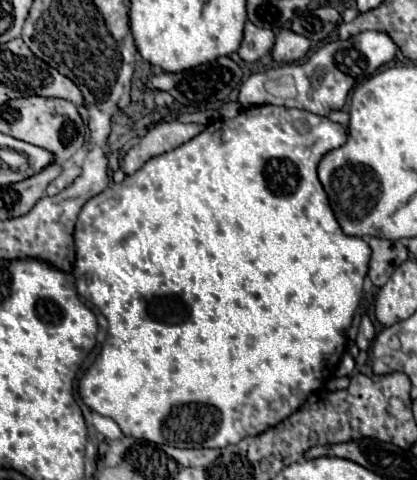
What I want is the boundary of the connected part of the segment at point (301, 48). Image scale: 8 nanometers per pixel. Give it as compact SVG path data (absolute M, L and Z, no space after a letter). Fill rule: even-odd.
M282 30L276 36L272 58L276 62L286 62L288 64L288 62L296 62L296 60L304 58L308 50L310 50L308 38L304 38L300 34L292 34L292 30Z

